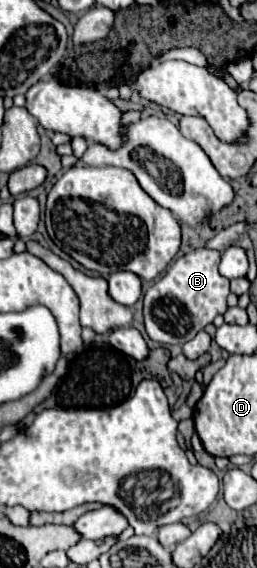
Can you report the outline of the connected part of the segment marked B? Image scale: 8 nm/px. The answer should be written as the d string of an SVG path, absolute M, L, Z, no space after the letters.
M196 249L172 263L172 267L144 293L144 323L150 339L162 345L184 345L194 339L216 315L226 313L226 297L230 293L228 279L218 273L220 253Z

